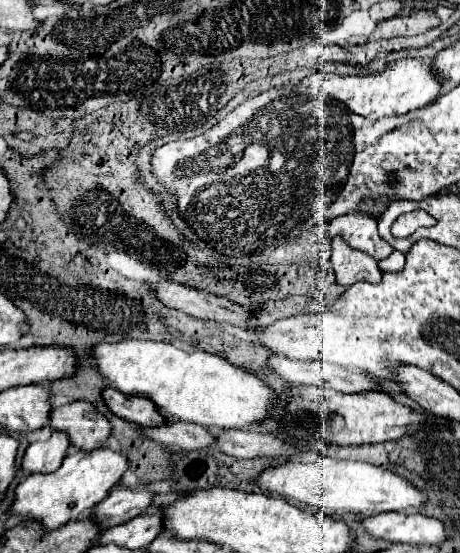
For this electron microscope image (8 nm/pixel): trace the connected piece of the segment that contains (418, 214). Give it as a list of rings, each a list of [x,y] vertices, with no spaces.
[[[415,210],[415,212],[407,212],[401,214],[393,226],[391,226],[391,234],[395,238],[409,238],[417,228],[421,226],[435,226],[435,218],[431,218],[431,214],[427,214],[425,210]]]

